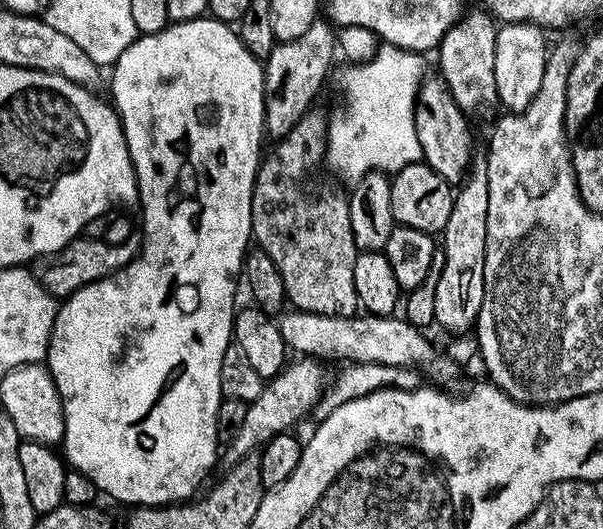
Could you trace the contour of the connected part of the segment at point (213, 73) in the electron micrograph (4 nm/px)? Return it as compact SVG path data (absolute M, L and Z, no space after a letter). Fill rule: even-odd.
M205 16L189 22L173 22L153 34L140 34L130 44L130 48L126 48L126 52L118 56L110 73L112 73L110 98L120 116L120 122L124 125L126 144L136 173L138 202L141 207L144 205L144 227L142 227L144 245L141 246L138 257L130 264L126 264L126 268L94 284L78 288L78 292L74 292L59 303L48 345L46 365L52 373L52 379L58 388L58 396L62 400L64 413L62 457L65 463L71 469L90 476L90 480L94 480L101 495L109 494L120 502L133 502L131 505L136 508L142 506L159 508L191 499L197 493L195 490L203 484L204 477L211 472L212 465L218 462L216 417L222 397L220 393L222 356L226 356L226 348L229 342L233 341L232 320L238 306L235 298L235 278L241 277L244 260L253 241L252 189L262 161L260 141L265 141L266 138L264 67L261 59L252 55L242 44L239 33L229 23Z

